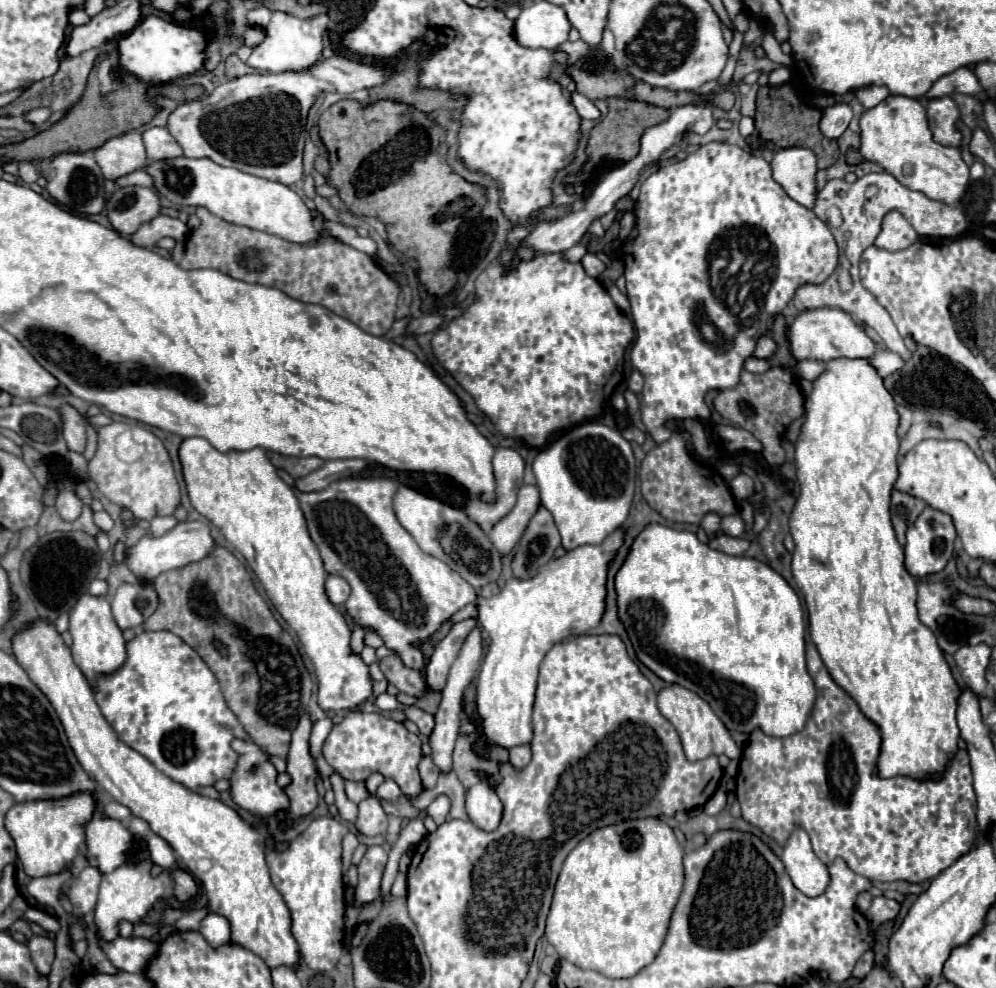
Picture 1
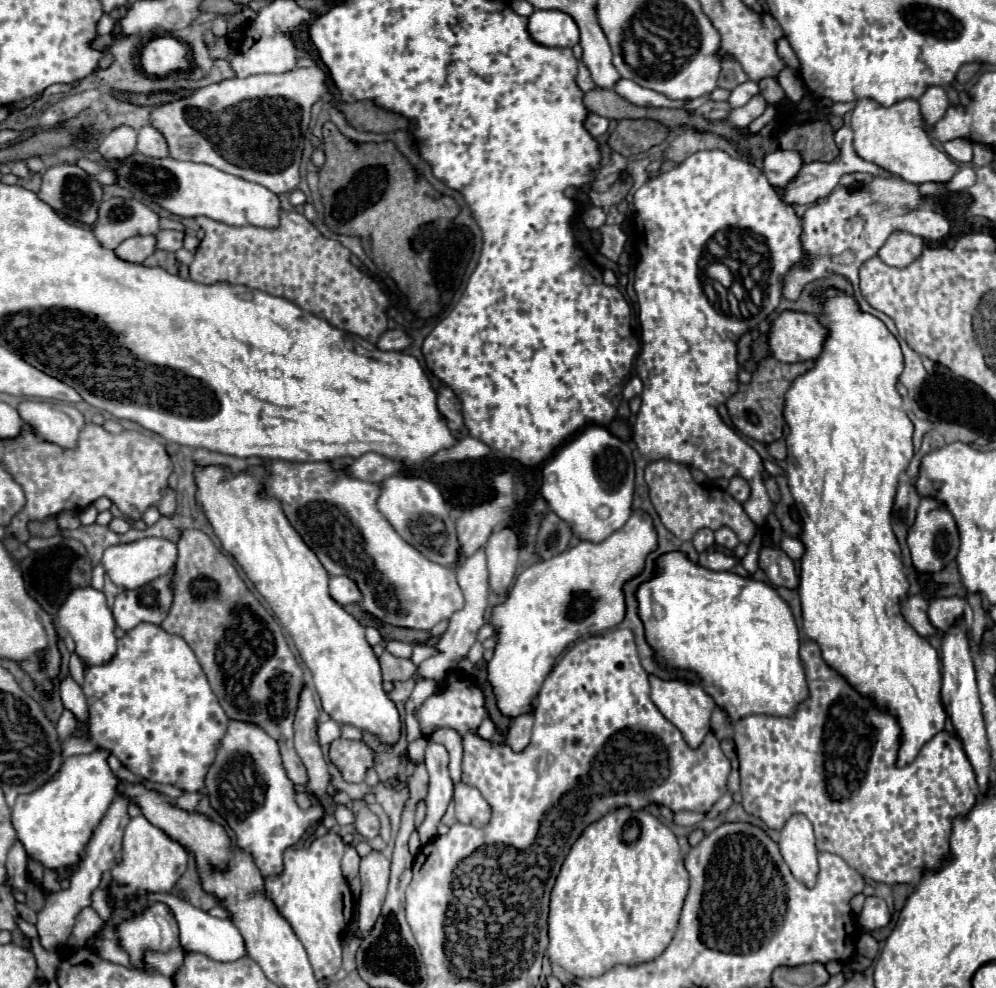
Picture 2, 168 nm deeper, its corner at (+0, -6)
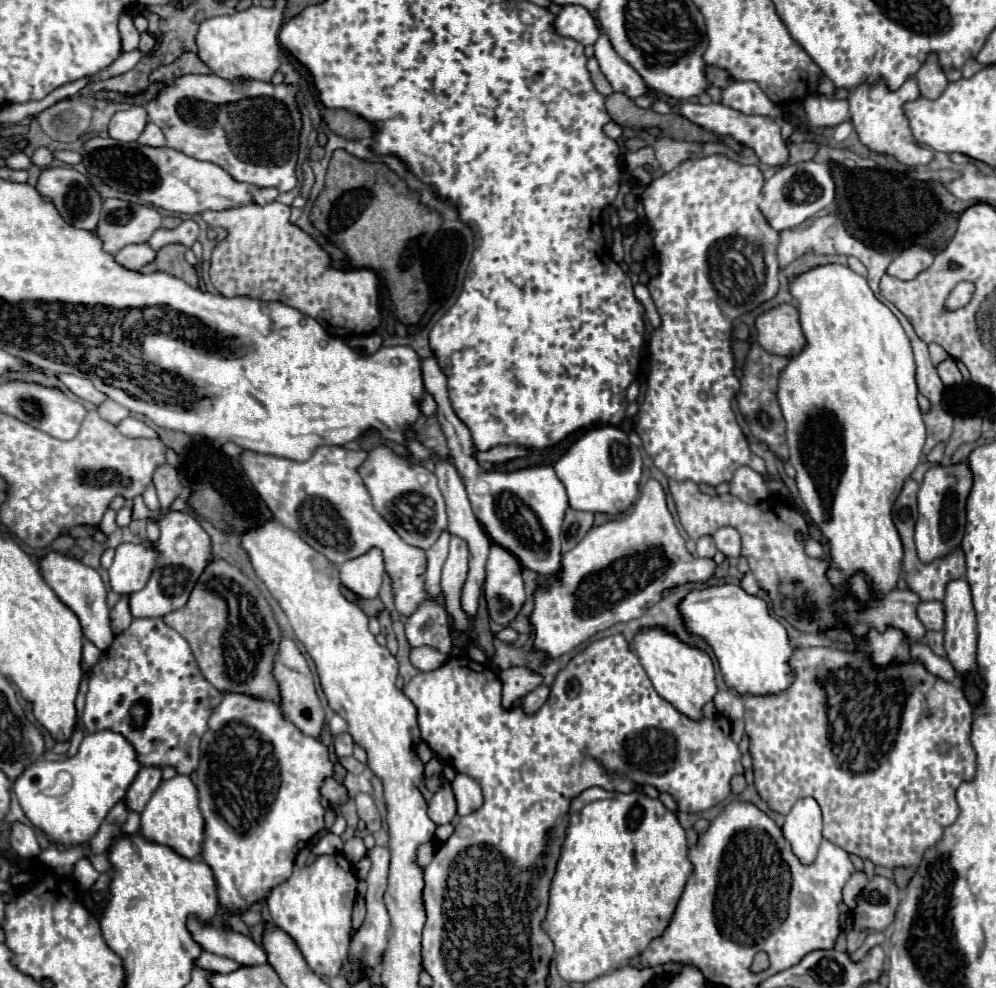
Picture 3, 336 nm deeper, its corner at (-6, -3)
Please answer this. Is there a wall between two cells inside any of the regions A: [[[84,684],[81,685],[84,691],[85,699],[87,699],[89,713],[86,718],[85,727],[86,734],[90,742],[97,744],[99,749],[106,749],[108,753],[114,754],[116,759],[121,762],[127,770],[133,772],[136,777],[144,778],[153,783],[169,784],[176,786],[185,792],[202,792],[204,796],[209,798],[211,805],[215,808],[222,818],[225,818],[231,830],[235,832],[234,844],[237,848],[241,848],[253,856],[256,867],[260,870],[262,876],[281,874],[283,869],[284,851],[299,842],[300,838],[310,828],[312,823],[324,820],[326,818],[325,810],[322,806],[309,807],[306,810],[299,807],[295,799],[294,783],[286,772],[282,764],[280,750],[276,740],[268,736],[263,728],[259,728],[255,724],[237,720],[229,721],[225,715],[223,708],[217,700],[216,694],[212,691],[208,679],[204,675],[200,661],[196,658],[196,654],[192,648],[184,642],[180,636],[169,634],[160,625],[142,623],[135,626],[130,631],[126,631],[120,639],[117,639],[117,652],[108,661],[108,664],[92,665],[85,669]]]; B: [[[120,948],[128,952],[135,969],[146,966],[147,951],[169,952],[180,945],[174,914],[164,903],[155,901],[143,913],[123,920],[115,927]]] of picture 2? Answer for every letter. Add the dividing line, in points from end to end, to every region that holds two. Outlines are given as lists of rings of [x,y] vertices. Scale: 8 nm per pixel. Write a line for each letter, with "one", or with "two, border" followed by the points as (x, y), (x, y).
A: two, border (229, 721), (216, 749), (216, 757), (204, 776), (202, 791)
B: one

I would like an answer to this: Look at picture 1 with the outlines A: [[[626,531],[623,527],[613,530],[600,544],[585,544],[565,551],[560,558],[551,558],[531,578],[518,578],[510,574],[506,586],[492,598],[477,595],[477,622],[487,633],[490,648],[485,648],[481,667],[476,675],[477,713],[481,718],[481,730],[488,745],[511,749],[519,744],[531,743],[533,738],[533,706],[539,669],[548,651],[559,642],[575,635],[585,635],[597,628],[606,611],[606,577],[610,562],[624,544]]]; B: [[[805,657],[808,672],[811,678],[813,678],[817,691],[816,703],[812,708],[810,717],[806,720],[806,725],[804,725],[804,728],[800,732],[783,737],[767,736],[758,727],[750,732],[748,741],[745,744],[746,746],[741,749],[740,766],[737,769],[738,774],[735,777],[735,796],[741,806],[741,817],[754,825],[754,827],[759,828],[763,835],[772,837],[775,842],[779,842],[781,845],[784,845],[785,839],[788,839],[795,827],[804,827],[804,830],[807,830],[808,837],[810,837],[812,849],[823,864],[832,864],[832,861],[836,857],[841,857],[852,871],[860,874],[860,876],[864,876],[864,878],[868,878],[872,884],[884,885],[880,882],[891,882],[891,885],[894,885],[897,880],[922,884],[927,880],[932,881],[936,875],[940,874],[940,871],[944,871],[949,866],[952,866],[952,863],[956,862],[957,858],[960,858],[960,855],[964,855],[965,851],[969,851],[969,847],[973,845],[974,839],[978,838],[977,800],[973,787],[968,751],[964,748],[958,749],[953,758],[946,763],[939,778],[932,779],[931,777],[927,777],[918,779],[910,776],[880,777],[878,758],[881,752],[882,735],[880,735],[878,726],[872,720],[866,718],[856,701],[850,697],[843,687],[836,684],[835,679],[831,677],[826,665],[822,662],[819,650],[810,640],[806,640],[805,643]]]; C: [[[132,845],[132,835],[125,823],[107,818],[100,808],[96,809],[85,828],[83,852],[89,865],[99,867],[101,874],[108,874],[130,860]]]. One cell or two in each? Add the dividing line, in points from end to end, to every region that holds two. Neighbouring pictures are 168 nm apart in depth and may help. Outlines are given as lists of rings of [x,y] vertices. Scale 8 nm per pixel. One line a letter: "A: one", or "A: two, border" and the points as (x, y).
A: one
B: one
C: one

